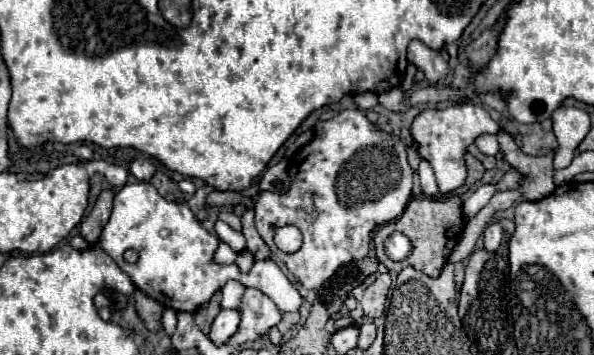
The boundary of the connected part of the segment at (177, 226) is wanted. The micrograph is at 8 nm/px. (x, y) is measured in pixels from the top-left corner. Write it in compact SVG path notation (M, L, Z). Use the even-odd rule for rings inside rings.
M134 182L126 184L114 196L114 208L108 224L102 228L98 246L120 266L124 274L128 274L138 290L176 312L194 314L206 306L210 298L226 286L228 280L236 280L244 288L258 288L274 300L280 312L296 312L300 308L302 296L276 262L256 260L250 272L244 274L236 264L228 266L214 260L218 242L220 240L212 232L204 230L186 204L166 200L150 182ZM128 248L138 252L136 264L124 262L122 254Z

